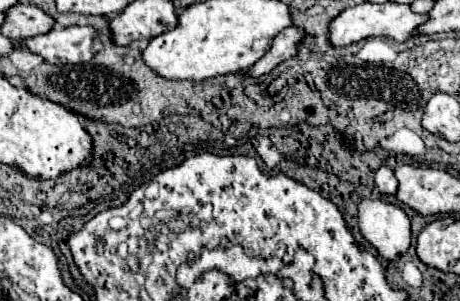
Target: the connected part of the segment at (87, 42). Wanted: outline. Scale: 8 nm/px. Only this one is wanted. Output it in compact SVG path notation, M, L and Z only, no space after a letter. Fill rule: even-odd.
M54 25L48 33L26 37L16 41L18 47L40 55L46 63L52 65L76 65L90 61L92 41L96 31L92 27L60 27Z

